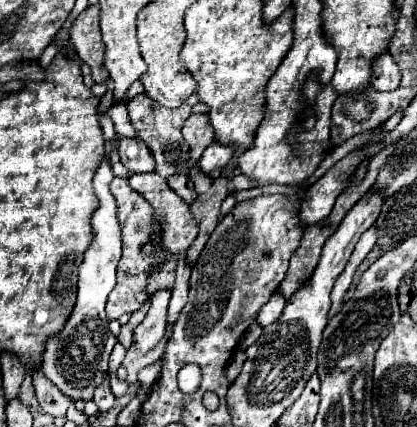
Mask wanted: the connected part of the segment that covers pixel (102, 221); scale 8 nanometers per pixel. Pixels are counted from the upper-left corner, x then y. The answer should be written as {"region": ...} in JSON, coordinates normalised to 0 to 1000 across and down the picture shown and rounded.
{"region":[[[259,368],[245,377],[225,410],[225,447],[235,452],[240,485],[221,508],[225,522],[225,569],[201,597],[201,611],[187,630],[187,696],[182,714],[139,785],[110,794],[101,827],[101,869],[106,878],[173,939],[221,939],[225,911],[259,878],[259,836],[278,808],[278,789],[259,770],[254,747],[254,696],[278,663],[278,616],[288,607],[288,532],[278,513],[278,475],[259,443],[273,405],[264,400]]]}

